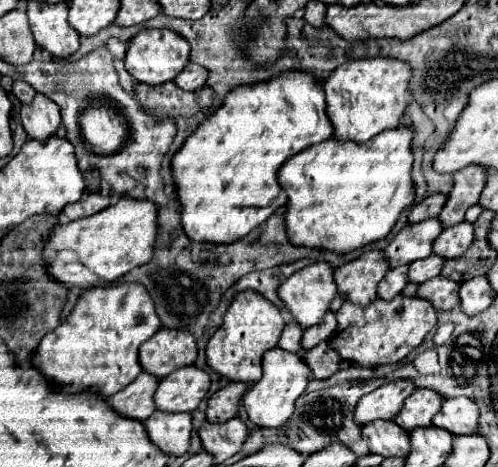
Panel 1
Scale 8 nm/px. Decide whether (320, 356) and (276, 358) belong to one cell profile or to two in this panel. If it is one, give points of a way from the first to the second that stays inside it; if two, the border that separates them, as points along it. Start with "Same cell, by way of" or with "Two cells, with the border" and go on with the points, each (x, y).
Two cells, with the border (301, 355), (302, 360), (307, 364), (307, 367), (311, 370), (311, 379)

